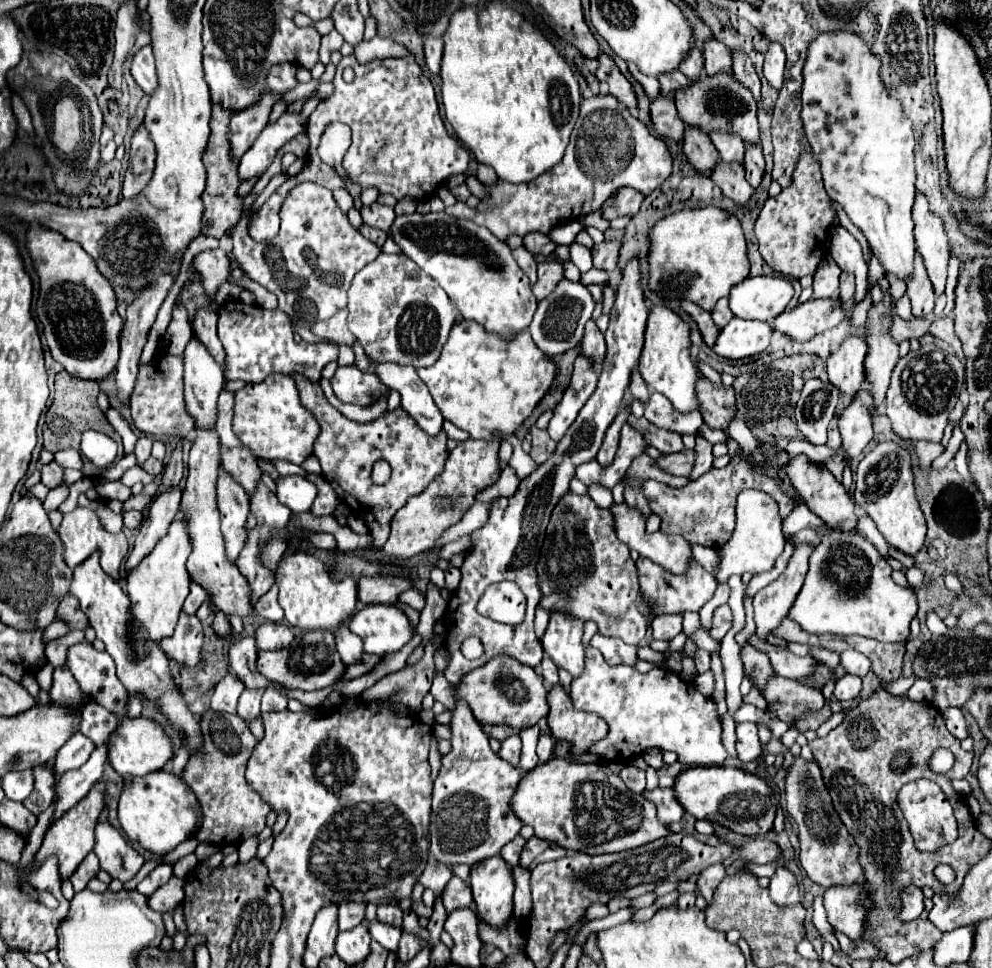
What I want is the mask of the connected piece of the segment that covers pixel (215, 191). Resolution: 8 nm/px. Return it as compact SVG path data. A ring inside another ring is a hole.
M212 105L212 119L210 119L210 141L208 147L202 155L204 167L206 167L206 189L202 193L202 201L204 201L204 213L202 213L202 235L210 235L210 237L224 237L226 231L230 227L234 227L242 215L242 207L244 207L244 197L238 195L238 185L240 185L240 177L238 177L238 161L232 159L230 155L230 117L232 113L228 109L224 109L222 105Z

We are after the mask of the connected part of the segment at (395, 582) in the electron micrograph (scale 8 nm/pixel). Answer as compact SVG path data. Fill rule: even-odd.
M376 575L376 577L360 577L358 581L358 601L364 605L370 603L396 603L398 595L406 589L410 589L412 583L402 577L388 577L388 575Z

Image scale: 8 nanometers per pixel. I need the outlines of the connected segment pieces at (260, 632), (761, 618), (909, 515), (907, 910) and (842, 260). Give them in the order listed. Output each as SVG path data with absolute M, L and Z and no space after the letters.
M264 623L256 629L256 639L258 639L258 649L272 651L290 645L294 635L290 627L284 623Z
M798 545L784 573L774 583L770 583L754 595L754 619L758 637L764 639L772 629L776 629L778 621L782 621L782 617L788 615L796 595L802 589L812 549L814 545Z
M882 441L872 453L868 453L856 467L856 491L854 501L872 517L884 539L906 555L914 555L922 549L926 537L924 513L916 501L914 473L910 453L894 443Z
M906 887L902 891L902 911L900 911L900 919L902 921L912 921L912 919L918 919L920 913L924 911L924 895L918 887Z
M844 227L830 229L830 255L836 259L842 271L850 271L856 277L856 295L854 301L862 303L866 299L866 277L868 277L868 263L862 257L862 247L854 235L850 235Z

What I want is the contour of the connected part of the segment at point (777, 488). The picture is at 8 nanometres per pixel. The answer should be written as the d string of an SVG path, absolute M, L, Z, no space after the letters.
M760 443L758 449L752 453L742 451L742 457L734 457L726 467L722 469L710 469L704 473L698 481L690 481L684 487L668 487L658 481L644 481L642 491L648 499L648 505L652 513L662 517L662 531L674 533L686 537L690 543L700 543L706 547L718 547L724 545L730 539L730 533L734 531L734 497L746 489L760 489L774 497L780 509L780 517L790 515L798 501L782 491L782 485L786 483L782 477L782 467L790 461L790 455L772 443Z

